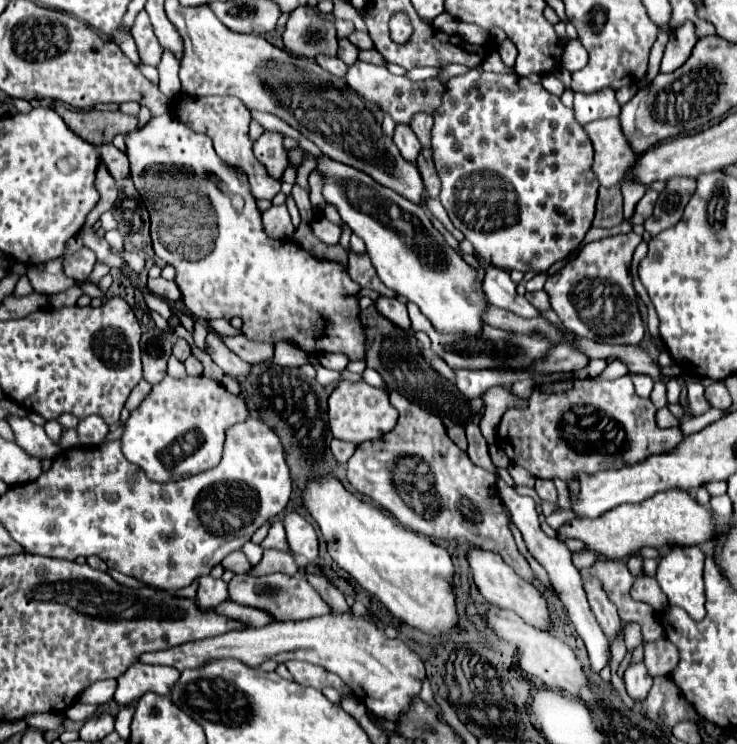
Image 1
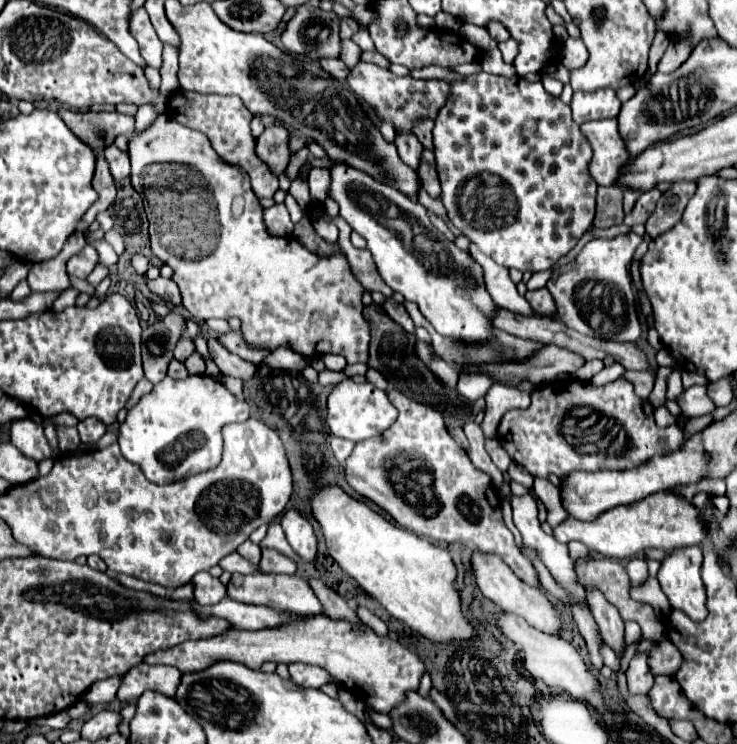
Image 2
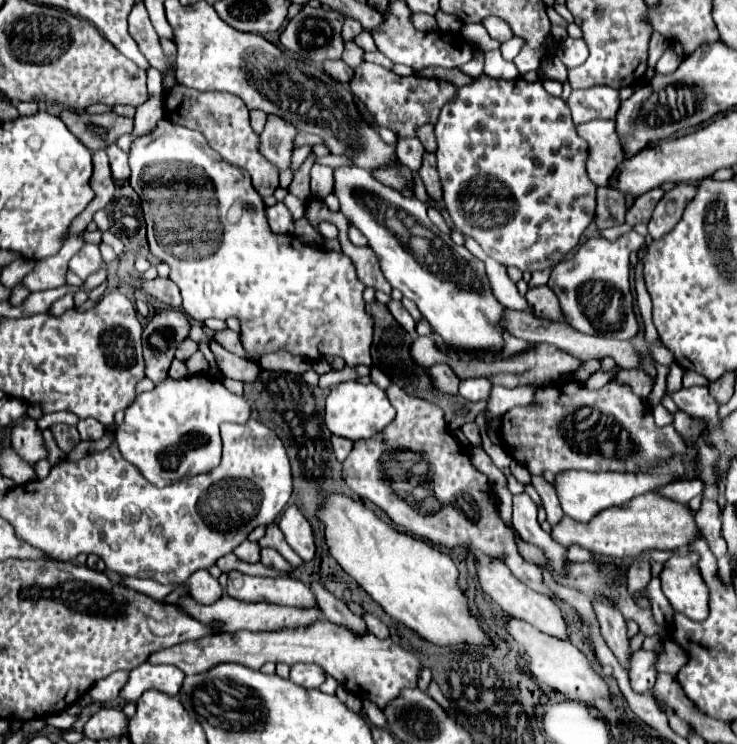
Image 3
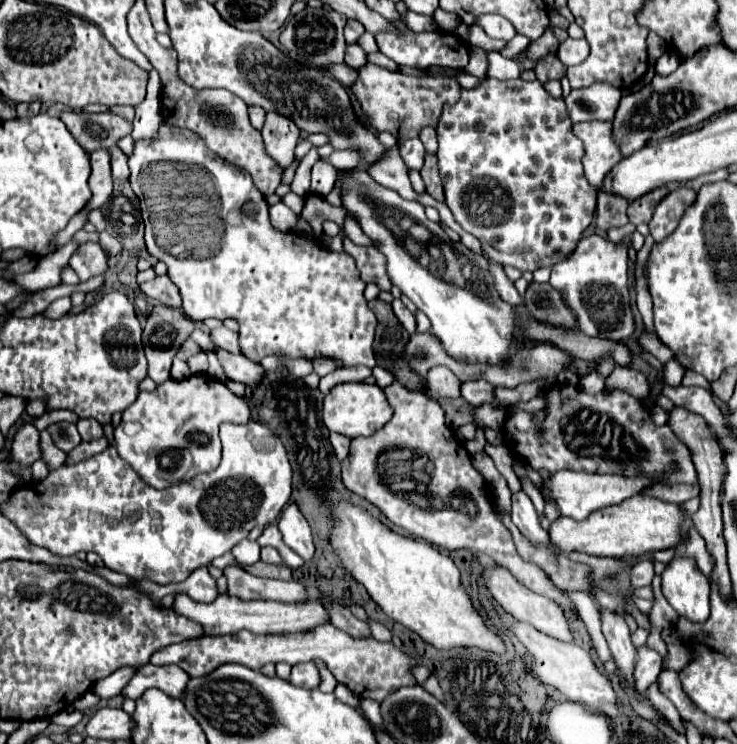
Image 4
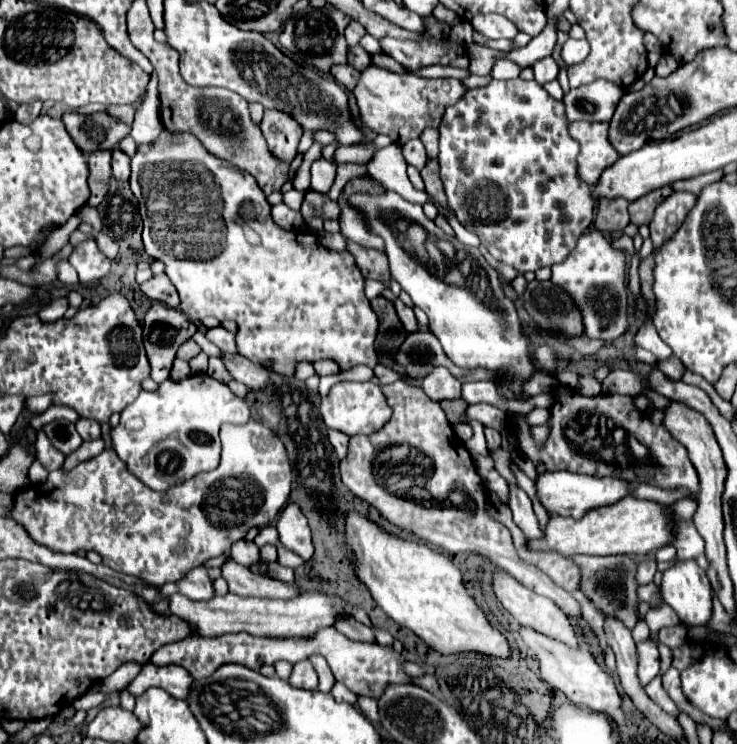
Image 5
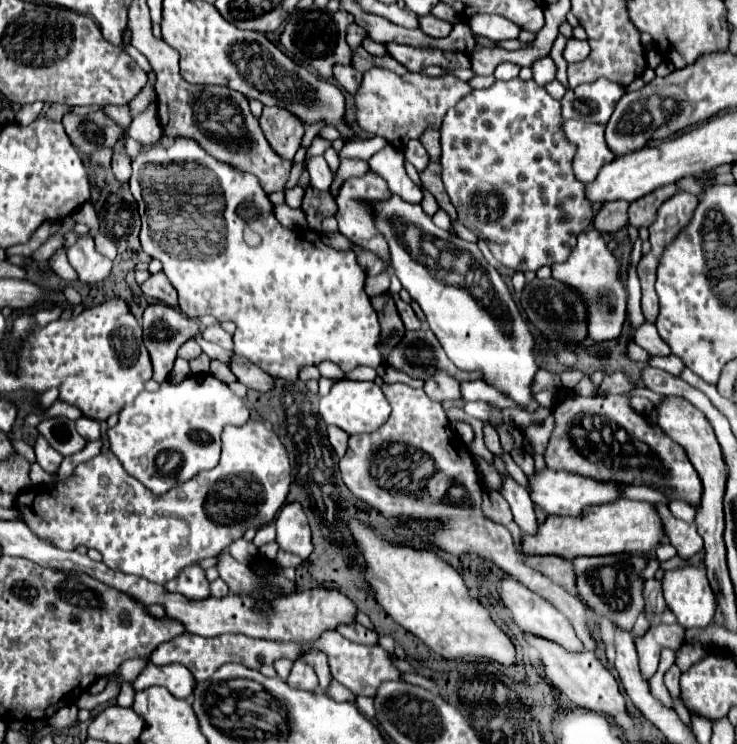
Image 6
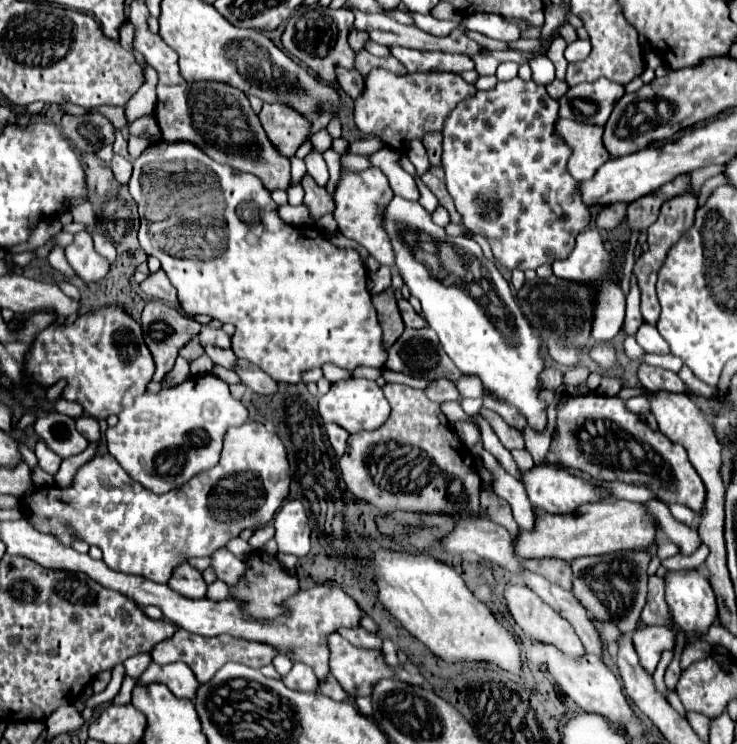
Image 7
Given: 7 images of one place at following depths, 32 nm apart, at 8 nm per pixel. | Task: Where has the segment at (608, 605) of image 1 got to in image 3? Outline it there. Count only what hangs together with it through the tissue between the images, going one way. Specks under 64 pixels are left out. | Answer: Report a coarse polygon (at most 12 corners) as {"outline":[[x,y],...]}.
{"outline":[[594,596],[602,636],[624,670],[632,650],[626,620]]}

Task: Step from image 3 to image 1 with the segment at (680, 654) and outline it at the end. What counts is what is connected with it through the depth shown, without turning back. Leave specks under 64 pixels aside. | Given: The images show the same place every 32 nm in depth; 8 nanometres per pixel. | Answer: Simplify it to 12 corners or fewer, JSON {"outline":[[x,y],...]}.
{"outline":[[670,640],[646,644],[644,660],[652,676],[668,676],[680,654]]}

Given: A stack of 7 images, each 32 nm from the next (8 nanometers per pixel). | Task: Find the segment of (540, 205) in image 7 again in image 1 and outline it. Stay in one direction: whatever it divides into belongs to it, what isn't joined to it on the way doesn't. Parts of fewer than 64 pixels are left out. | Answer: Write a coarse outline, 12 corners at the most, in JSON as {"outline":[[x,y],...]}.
{"outline":[[516,74],[446,84],[452,224],[546,272],[592,226],[592,144]]}

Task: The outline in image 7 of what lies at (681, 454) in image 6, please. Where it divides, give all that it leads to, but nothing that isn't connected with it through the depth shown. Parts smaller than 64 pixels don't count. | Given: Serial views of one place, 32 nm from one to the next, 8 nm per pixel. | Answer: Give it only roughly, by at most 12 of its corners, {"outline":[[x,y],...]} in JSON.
{"outline":[[570,396],[546,458],[700,514],[686,448],[614,396]]}

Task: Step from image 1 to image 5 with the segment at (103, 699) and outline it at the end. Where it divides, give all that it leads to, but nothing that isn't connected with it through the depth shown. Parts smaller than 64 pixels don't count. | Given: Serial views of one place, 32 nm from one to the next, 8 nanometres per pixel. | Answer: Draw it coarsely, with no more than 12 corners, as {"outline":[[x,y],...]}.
{"outline":[[124,662],[102,692],[120,692],[138,676],[138,662]]}

